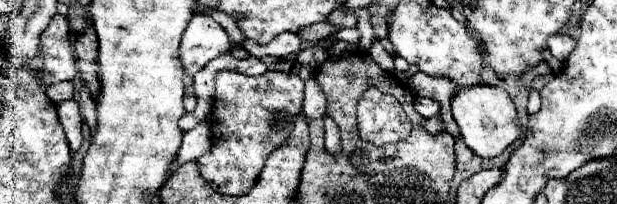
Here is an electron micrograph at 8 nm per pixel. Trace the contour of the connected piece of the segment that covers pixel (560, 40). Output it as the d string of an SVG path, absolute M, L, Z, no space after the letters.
M553 35L553 37L549 37L549 43L551 45L547 45L547 49L551 51L551 55L555 57L555 59L559 59L559 61L565 61L567 57L569 57L569 53L573 51L573 45L575 45L575 39L573 37L569 37L569 35Z

